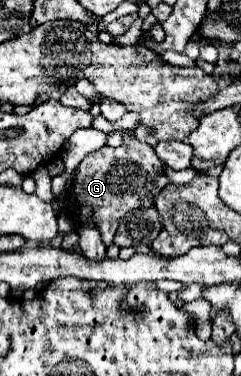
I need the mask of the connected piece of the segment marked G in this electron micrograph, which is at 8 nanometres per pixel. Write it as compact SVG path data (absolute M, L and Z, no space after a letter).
M125 132L119 148L103 146L101 150L85 156L85 160L77 166L73 184L67 190L65 206L75 224L95 226L101 232L103 244L111 246L119 220L131 210L153 208L155 196L167 184L171 184L171 180L165 176L163 162L155 156L153 146L139 142L133 132Z

